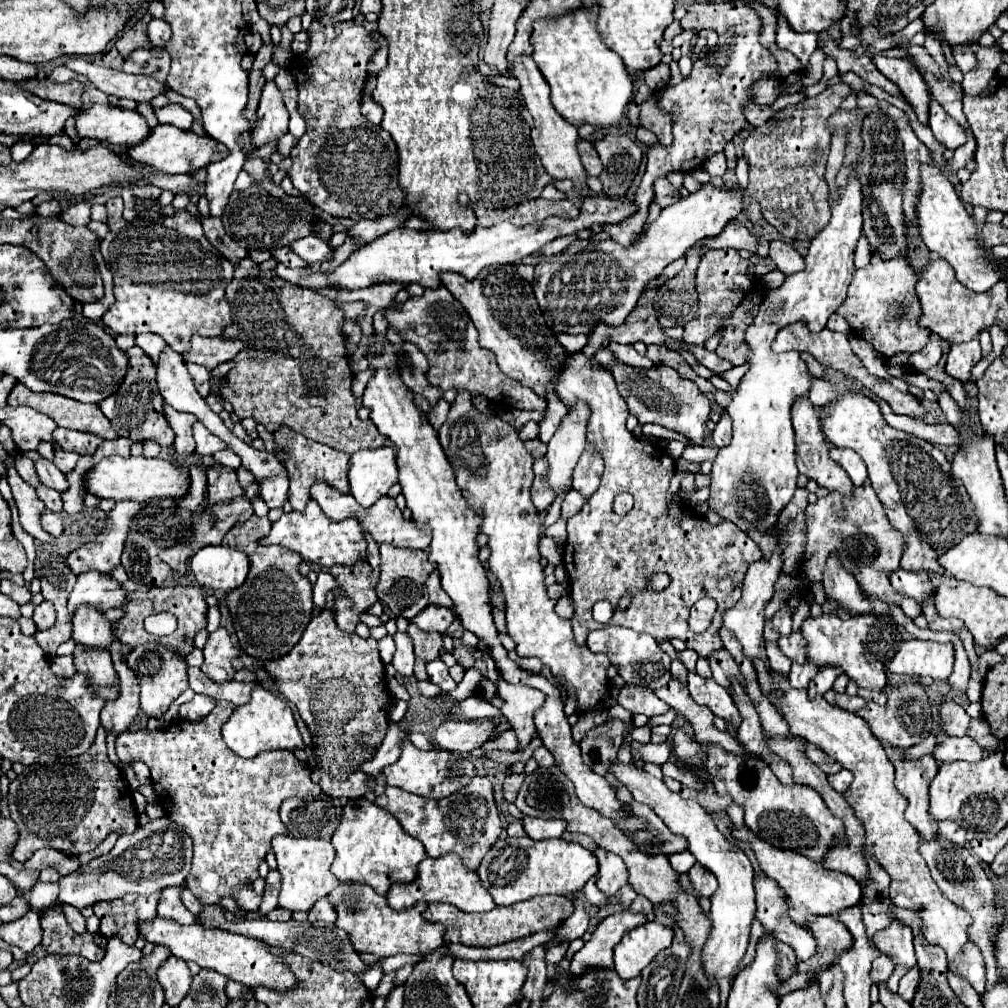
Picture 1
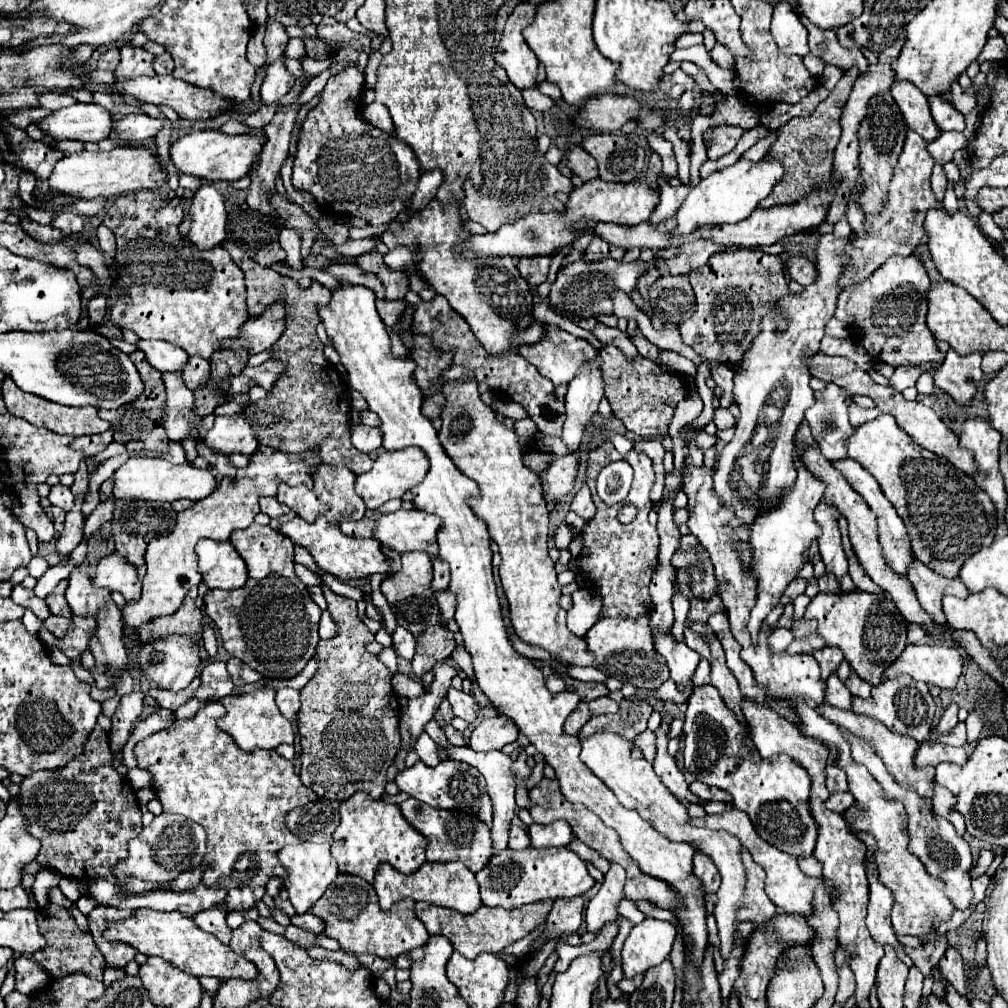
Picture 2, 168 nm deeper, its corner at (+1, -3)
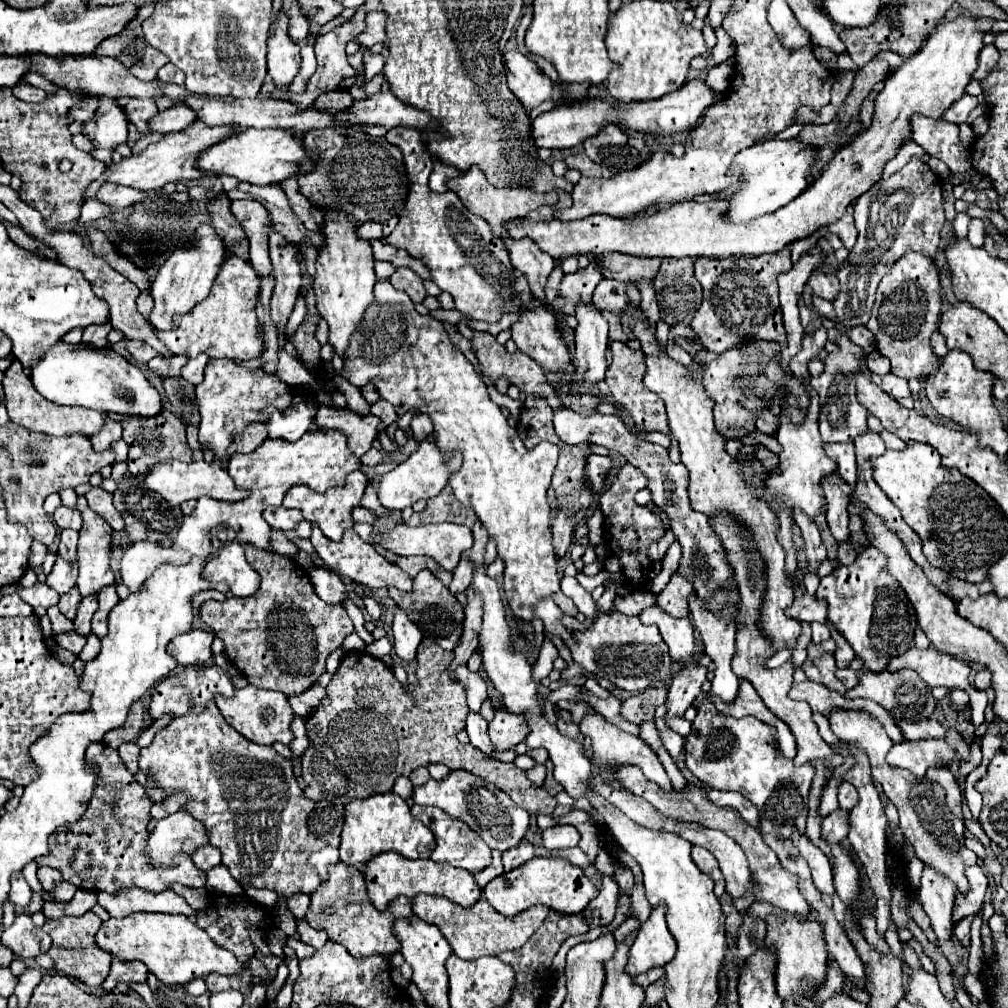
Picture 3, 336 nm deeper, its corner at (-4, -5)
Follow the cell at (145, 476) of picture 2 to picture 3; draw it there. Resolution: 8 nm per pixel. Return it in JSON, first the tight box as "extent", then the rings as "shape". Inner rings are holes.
{"extent":[141,461,249,505],"shape":[[[169,461],[169,463],[159,463],[153,467],[153,471],[149,475],[141,477],[145,487],[149,487],[151,491],[159,493],[167,503],[171,505],[181,505],[189,499],[199,499],[203,495],[219,499],[219,501],[243,501],[249,491],[247,489],[239,489],[235,485],[235,481],[231,479],[231,475],[227,473],[227,467],[223,463],[205,463],[205,461],[195,461],[195,463],[183,463],[183,461]]]}

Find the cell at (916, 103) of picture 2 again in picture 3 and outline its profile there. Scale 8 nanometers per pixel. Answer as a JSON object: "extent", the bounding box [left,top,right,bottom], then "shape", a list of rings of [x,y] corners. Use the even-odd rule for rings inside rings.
{"extent":[913,115,971,173],"shape":[[[913,115],[913,141],[921,145],[931,157],[941,159],[953,173],[963,173],[971,169],[969,149],[959,141],[959,127],[949,125],[943,119],[929,119],[923,115]]]}

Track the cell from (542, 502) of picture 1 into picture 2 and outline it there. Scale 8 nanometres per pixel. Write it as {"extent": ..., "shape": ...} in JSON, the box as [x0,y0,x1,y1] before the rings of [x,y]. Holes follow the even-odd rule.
{"extent":[540,455,578,505],"shape":[[[554,455],[546,469],[540,471],[540,481],[544,489],[544,499],[548,505],[556,505],[572,487],[576,479],[578,455]]]}

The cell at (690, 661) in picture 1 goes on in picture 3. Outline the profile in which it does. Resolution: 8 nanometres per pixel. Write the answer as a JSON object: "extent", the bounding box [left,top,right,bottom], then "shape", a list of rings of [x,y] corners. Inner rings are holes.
{"extent":[639,605,695,665],"shape":[[[651,605],[639,613],[639,619],[651,621],[659,627],[673,661],[677,661],[679,665],[687,665],[687,661],[693,659],[695,637],[693,637],[693,625],[689,617],[671,617],[661,607]]]}

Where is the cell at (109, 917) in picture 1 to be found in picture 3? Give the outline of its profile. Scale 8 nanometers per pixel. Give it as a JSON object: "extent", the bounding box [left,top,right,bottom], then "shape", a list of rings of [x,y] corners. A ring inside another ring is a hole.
{"extent":[103,959,149,991],"shape":[[[113,959],[111,973],[103,981],[103,989],[113,991],[119,983],[145,983],[147,973],[149,971],[143,963],[119,963],[119,959]]]}

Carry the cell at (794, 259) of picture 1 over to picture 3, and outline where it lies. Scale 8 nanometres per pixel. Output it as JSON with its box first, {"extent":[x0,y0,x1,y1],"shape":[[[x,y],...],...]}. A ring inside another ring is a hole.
{"extent":[809,273,839,301],"shape":[[[813,273],[809,279],[809,287],[813,293],[825,301],[835,301],[839,293],[839,281],[835,275],[825,275],[825,273]]]}

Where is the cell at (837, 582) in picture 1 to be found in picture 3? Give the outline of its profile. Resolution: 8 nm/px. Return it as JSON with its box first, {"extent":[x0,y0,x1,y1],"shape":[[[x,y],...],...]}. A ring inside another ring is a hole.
{"extent":[821,473,853,543],"shape":[[[835,473],[825,475],[821,481],[823,497],[825,497],[825,513],[827,513],[827,525],[833,533],[833,537],[841,543],[849,539],[849,513],[847,505],[851,501],[853,489]]]}

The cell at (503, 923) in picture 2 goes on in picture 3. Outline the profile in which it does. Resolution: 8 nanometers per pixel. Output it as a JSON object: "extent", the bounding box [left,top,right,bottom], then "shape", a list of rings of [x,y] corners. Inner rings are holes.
{"extent":[411,893,549,959],"shape":[[[427,893],[413,897],[411,907],[413,907],[413,913],[417,917],[421,917],[427,923],[437,925],[441,929],[441,933],[449,941],[453,953],[461,959],[479,959],[483,955],[499,955],[501,951],[523,947],[523,943],[537,931],[537,927],[543,923],[543,919],[549,913],[547,907],[533,905],[519,915],[503,917],[501,913],[497,913],[489,905],[487,899],[479,899],[471,907],[461,907],[461,905],[455,905],[453,901],[449,901],[445,897],[427,895]]]}

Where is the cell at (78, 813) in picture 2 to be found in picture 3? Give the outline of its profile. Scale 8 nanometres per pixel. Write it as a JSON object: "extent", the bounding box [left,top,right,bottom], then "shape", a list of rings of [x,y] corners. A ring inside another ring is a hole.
{"extent":[37,743,207,893],"shape":[[[93,743],[87,751],[87,759],[99,767],[87,811],[83,819],[65,825],[61,831],[51,835],[49,853],[45,857],[39,857],[37,863],[59,869],[65,881],[87,891],[117,893],[125,887],[141,887],[151,893],[161,893],[173,883],[183,883],[187,887],[205,887],[207,875],[193,865],[189,855],[177,855],[171,867],[155,869],[149,863],[145,847],[149,837],[147,823],[151,821],[149,809],[153,801],[147,797],[147,789],[139,785],[127,771],[117,749],[111,749],[105,743]]]}

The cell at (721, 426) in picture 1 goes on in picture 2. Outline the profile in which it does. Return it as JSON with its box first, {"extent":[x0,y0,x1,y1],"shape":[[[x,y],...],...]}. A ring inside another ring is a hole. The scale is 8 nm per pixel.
{"extent":[714,407,734,429],"shape":[[[718,407],[714,413],[714,423],[718,429],[730,429],[730,427],[734,427],[734,417],[728,413],[728,409]]]}

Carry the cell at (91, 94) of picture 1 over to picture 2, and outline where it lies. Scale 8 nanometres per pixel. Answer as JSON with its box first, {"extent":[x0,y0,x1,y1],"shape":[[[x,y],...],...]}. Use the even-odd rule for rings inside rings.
{"extent":[42,91,78,111],"shape":[[[46,91],[42,93],[42,107],[54,111],[54,109],[62,109],[62,107],[68,107],[68,105],[74,105],[78,103],[76,97],[72,97],[70,93],[66,91]]]}

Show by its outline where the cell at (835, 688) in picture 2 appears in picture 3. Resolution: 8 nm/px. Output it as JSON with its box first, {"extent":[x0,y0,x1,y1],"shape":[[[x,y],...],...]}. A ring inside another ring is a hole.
{"extent":[801,653,847,695],"shape":[[[831,653],[831,655],[821,655],[821,657],[817,657],[814,661],[807,660],[801,668],[810,681],[823,683],[825,687],[829,687],[829,689],[839,691],[841,695],[845,695],[847,689],[845,689],[843,683],[837,681],[837,677],[835,677],[835,669],[837,669],[837,665],[835,665],[835,657],[833,657],[833,653]]]}

